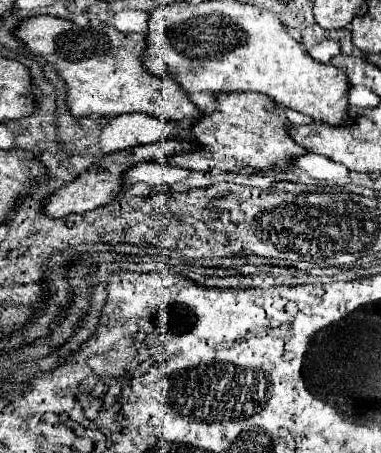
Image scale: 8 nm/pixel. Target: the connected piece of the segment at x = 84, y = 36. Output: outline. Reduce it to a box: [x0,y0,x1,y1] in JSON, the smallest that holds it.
[16,16,200,122]

